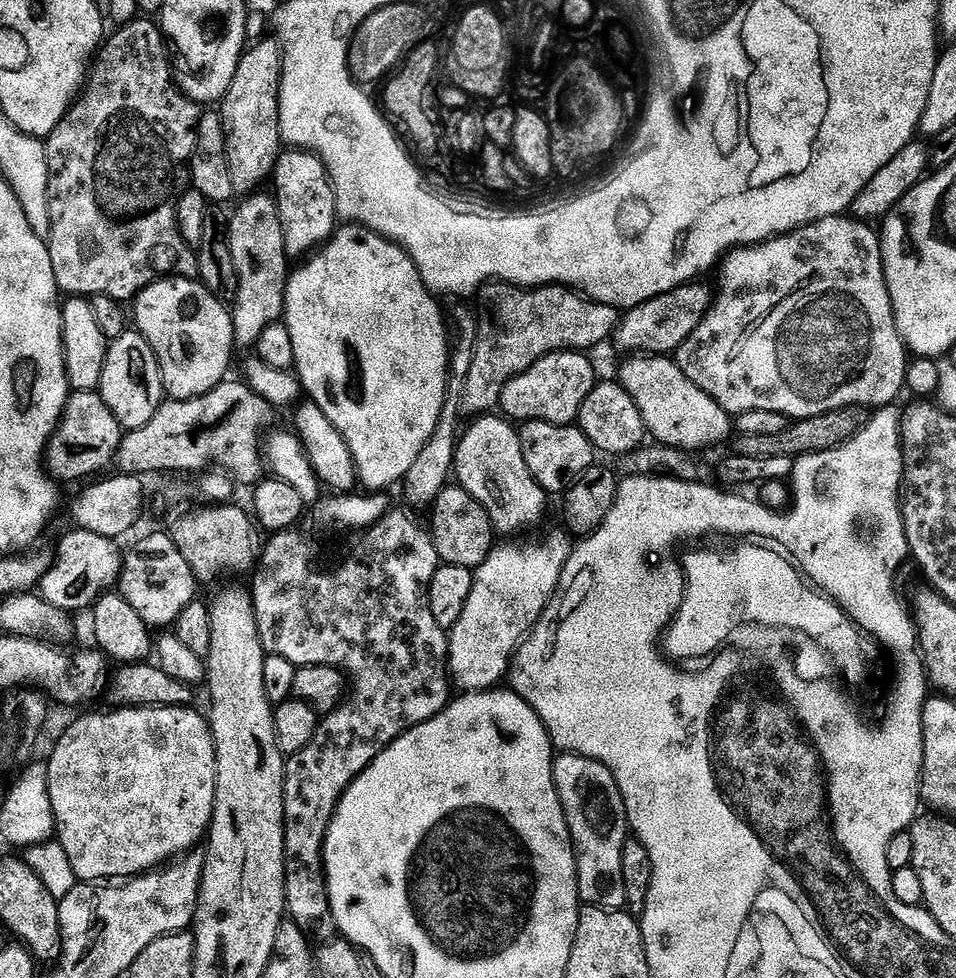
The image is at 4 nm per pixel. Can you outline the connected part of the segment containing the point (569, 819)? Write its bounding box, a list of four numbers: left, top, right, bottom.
[552,754,630,909]

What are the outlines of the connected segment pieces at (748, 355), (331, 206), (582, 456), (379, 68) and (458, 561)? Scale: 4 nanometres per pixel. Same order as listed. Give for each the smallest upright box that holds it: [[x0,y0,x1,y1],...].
[[674,214,910,421],[270,150,338,254],[519,420,598,493],[348,6,427,86],[430,486,494,570]]

